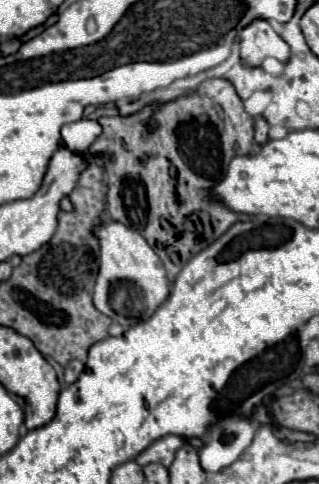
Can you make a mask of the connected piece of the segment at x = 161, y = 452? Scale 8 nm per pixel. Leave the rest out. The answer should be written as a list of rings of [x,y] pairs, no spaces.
[[[166,435],[158,441],[154,441],[146,451],[142,451],[136,461],[140,465],[148,465],[148,463],[162,463],[164,467],[170,467],[170,463],[174,461],[174,455],[178,451],[178,447],[184,445],[184,439],[180,435]]]

